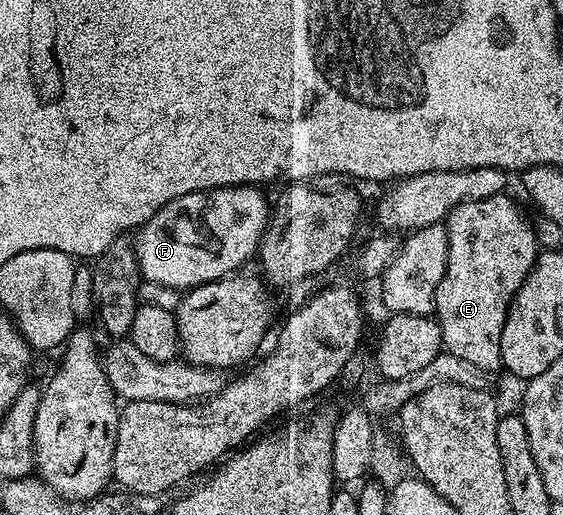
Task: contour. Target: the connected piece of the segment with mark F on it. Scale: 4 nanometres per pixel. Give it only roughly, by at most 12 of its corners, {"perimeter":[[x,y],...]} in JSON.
{"perimeter":[[256,186],[174,198],[134,236],[145,281],[187,290],[257,255]]}

